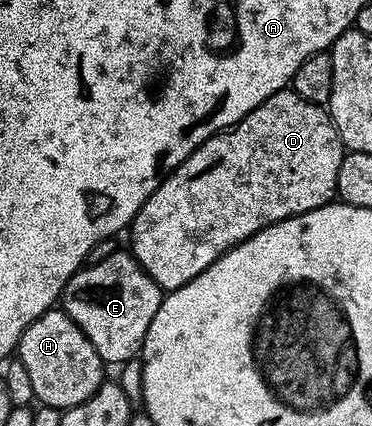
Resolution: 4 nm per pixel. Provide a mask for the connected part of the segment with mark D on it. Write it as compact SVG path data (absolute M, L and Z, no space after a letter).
M292 88L276 92L236 125L219 130L207 142L197 146L162 181L129 227L129 249L162 291L180 288L188 284L188 280L200 276L200 272L221 254L265 226L335 201L343 157L344 147L338 130L321 105L302 99Z

